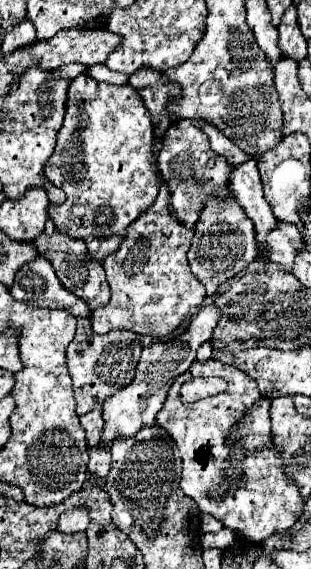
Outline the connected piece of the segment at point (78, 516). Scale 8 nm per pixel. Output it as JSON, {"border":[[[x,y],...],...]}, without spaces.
{"border":[[[69,509],[61,513],[57,529],[61,533],[79,533],[85,531],[87,525],[89,525],[89,513],[85,513],[85,509]]]}

